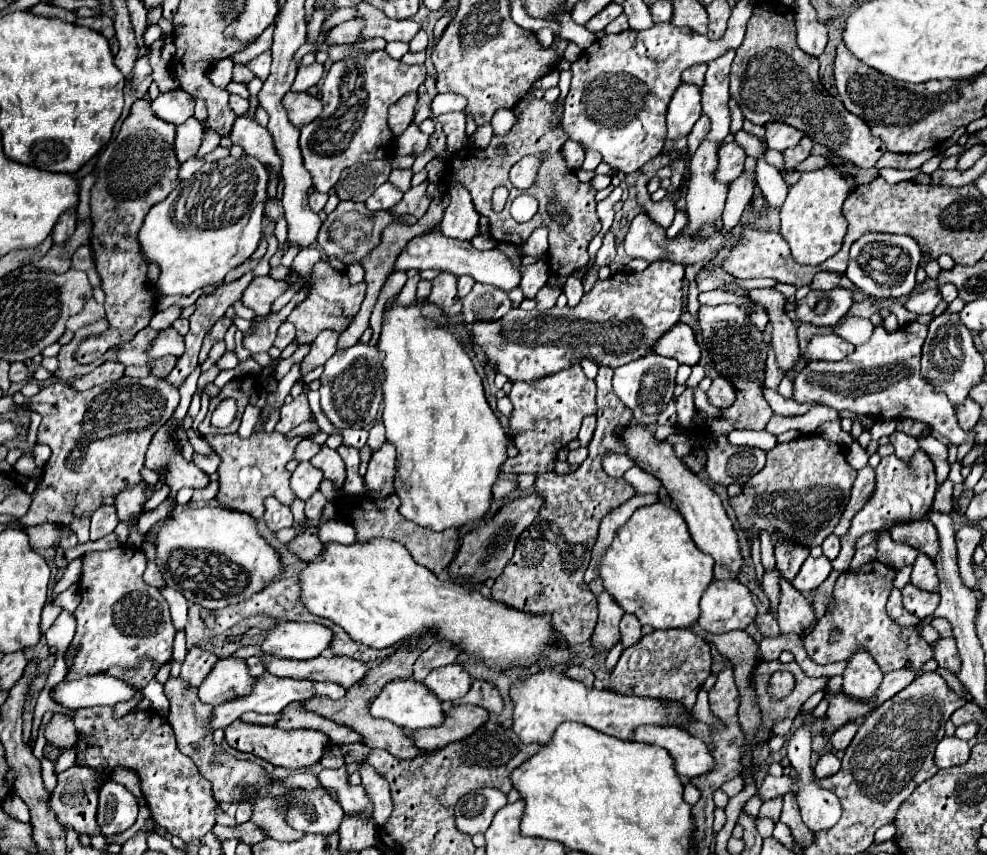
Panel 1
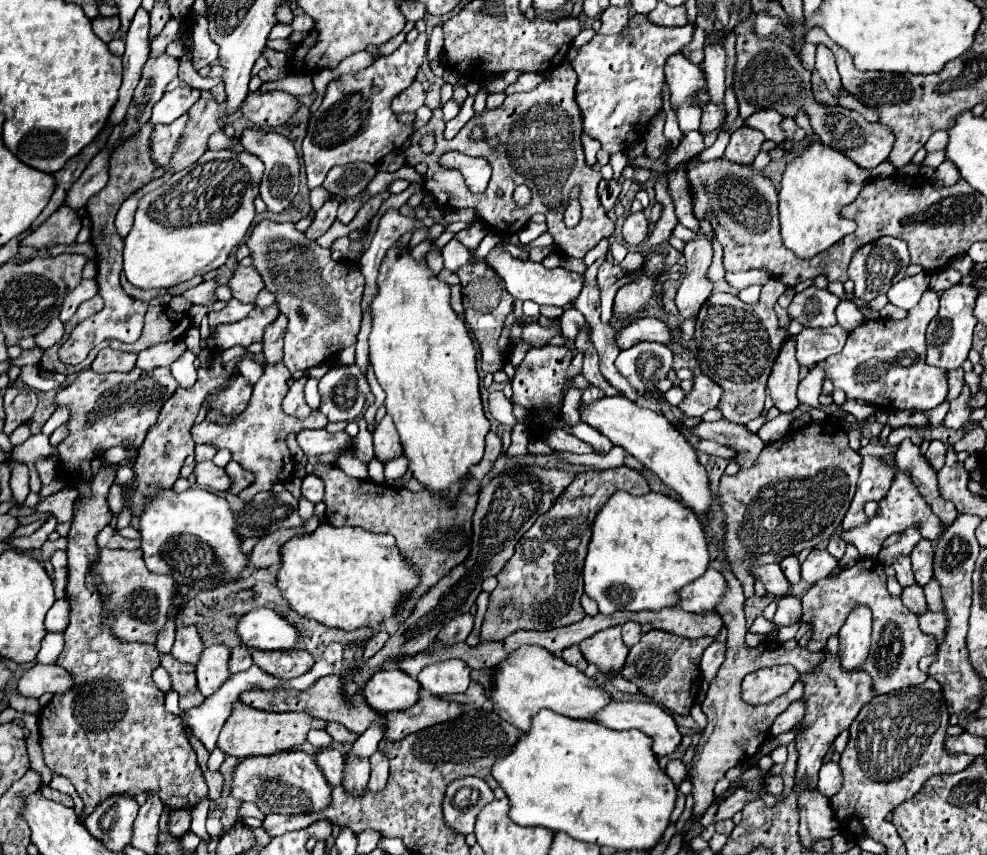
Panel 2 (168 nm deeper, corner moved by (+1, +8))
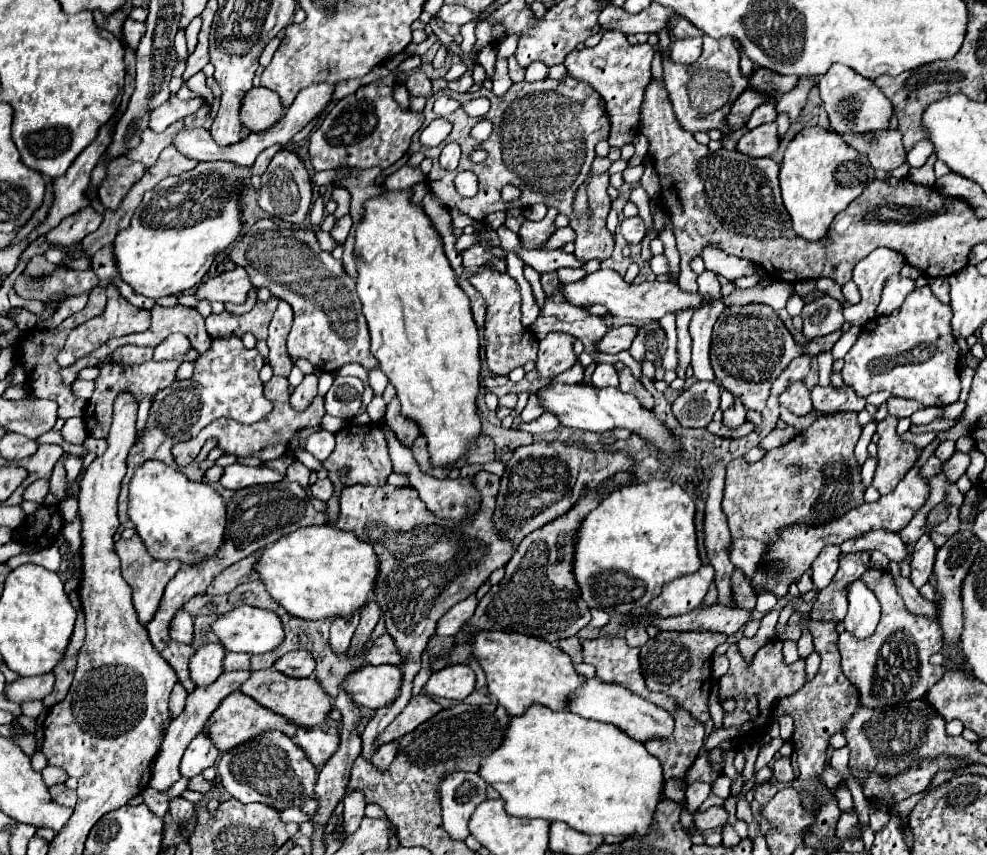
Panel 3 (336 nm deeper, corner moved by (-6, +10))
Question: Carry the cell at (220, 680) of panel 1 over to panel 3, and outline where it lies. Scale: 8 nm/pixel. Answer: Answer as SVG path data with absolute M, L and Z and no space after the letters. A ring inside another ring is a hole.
M202 644L190 656L190 680L196 686L208 686L222 674L226 650L220 644Z

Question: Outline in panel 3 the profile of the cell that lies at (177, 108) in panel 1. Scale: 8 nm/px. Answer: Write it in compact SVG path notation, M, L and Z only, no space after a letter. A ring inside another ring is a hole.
M170 96L170 100L166 100L164 104L160 104L158 108L150 110L148 116L150 116L150 122L148 122L148 128L154 130L154 132L162 132L166 130L170 124L194 114L200 106L204 106L206 102L196 98L196 100L178 100L176 96Z

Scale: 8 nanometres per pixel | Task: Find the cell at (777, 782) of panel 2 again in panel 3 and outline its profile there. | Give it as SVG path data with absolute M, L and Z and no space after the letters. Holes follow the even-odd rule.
M780 756L780 758L776 758L774 764L772 764L772 772L774 772L774 776L776 776L778 782L790 784L790 782L794 780L794 770L792 770L792 766L790 766L790 756Z

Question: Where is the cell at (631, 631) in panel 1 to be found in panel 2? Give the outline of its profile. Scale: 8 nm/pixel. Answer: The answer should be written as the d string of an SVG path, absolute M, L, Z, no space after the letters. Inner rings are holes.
M625 622L623 624L623 642L631 648L633 644L637 644L641 638L641 624L637 622Z

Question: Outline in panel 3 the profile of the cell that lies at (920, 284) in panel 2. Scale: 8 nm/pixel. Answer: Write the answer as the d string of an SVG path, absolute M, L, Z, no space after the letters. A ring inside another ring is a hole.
M900 274L890 276L890 278L886 280L886 284L884 284L882 302L878 304L876 314L888 316L892 310L900 308L902 302L904 302L904 298L906 298L914 288L916 288L916 286L914 286L914 280L910 280L910 278L904 278L904 276L900 276Z

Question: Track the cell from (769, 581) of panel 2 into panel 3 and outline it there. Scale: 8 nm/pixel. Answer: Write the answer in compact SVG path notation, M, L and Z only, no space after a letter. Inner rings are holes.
M734 538L728 548L730 562L734 568L742 570L746 578L750 578L764 558L764 548L764 542L756 542L754 538Z

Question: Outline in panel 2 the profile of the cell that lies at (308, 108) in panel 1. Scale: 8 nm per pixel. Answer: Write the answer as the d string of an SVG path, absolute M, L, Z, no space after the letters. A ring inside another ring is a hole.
M265 92L247 94L241 110L243 116L247 116L257 128L275 128L285 124L297 110L301 108L301 102L287 92Z

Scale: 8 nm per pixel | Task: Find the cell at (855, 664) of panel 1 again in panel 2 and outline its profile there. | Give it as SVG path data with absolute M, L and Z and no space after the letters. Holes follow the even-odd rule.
M857 606L843 628L839 630L839 660L843 670L861 670L869 656L871 646L871 612L865 606Z

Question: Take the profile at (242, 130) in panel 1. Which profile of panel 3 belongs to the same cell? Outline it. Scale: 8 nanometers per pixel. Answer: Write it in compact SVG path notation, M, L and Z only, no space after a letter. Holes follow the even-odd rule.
M282 150L280 154L276 154L270 162L270 166L266 168L266 172L262 174L262 188L258 192L258 206L284 220L284 222L292 222L292 224L302 224L306 220L306 216L312 210L312 184L310 184L310 174L304 168L304 164L300 162L300 158L288 150Z

